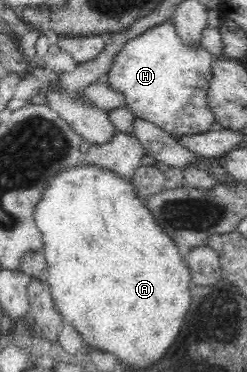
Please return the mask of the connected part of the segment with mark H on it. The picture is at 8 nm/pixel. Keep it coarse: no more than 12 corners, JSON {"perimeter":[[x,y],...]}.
{"perimeter":[[165,22],[106,79],[134,119],[178,140],[213,130],[213,56]]}

